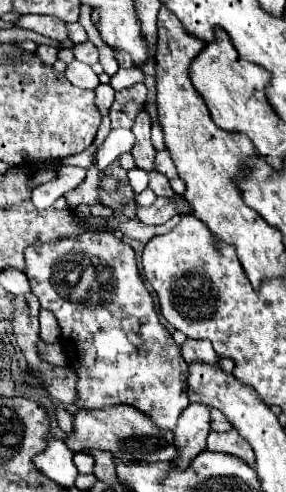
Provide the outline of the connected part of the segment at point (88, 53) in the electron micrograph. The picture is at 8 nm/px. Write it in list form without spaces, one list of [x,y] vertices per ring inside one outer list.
[[[90,41],[76,45],[72,51],[74,51],[76,59],[78,59],[78,61],[82,61],[82,63],[88,63],[88,65],[98,63],[98,49],[96,49]]]

